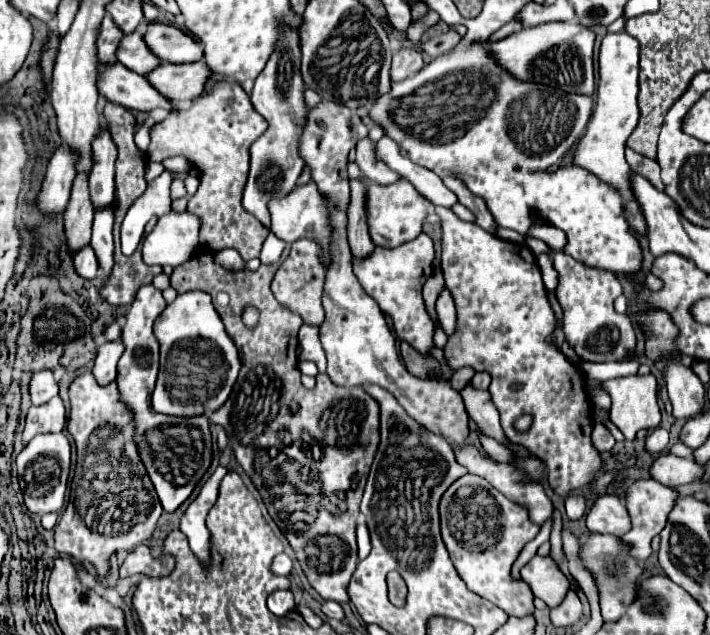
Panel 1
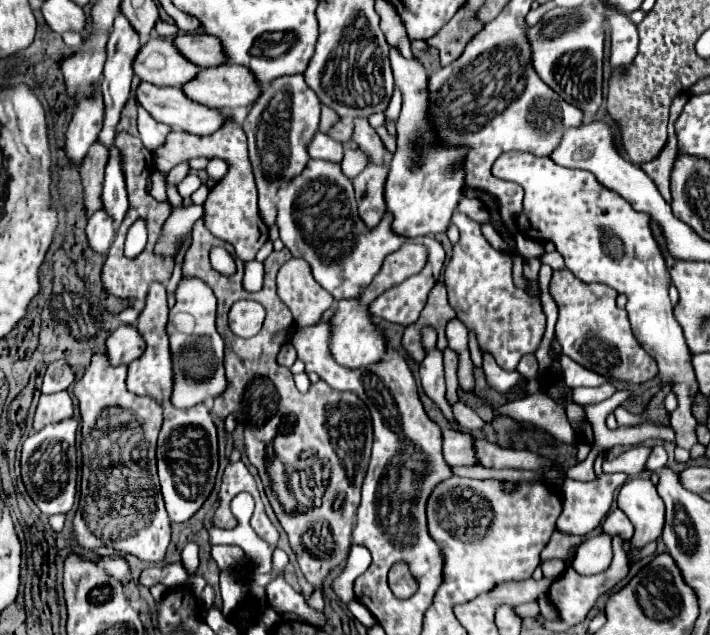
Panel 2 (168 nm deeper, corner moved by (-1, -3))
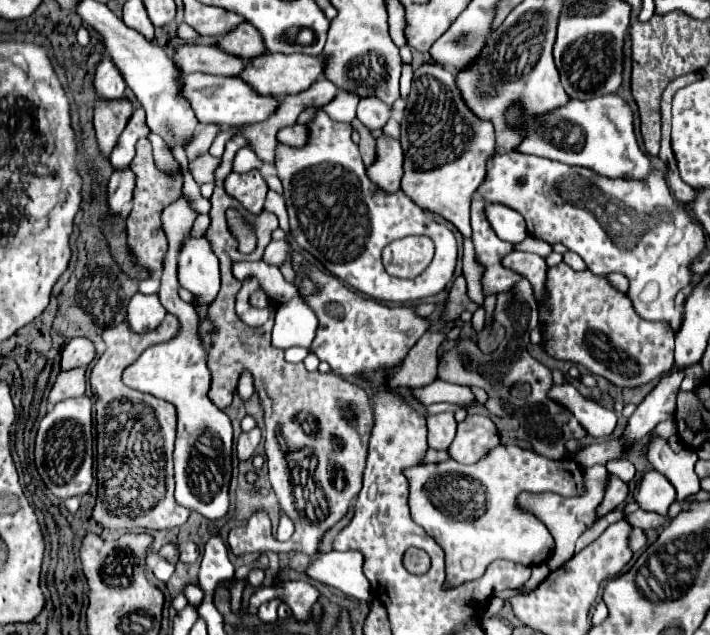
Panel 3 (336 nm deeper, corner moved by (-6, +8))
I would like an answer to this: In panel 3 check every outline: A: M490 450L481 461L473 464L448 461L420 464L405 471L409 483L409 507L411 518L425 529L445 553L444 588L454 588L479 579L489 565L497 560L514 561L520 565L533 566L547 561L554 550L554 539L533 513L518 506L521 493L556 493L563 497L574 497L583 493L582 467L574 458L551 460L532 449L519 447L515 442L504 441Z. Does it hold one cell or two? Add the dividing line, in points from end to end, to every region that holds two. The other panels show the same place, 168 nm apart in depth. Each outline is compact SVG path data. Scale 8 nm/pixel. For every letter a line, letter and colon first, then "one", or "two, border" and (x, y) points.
A: one

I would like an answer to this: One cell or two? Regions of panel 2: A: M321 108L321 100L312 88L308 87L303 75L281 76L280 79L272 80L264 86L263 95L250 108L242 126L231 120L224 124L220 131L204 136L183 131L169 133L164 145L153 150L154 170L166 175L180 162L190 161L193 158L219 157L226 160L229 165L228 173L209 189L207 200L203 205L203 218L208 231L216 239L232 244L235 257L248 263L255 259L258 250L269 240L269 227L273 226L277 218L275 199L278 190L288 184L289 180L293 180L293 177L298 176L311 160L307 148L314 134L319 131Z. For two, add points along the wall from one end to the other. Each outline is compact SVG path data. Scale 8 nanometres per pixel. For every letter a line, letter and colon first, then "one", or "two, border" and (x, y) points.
A: two, border (240, 127), (246, 137), (248, 159), (257, 189), (258, 211), (269, 226)

